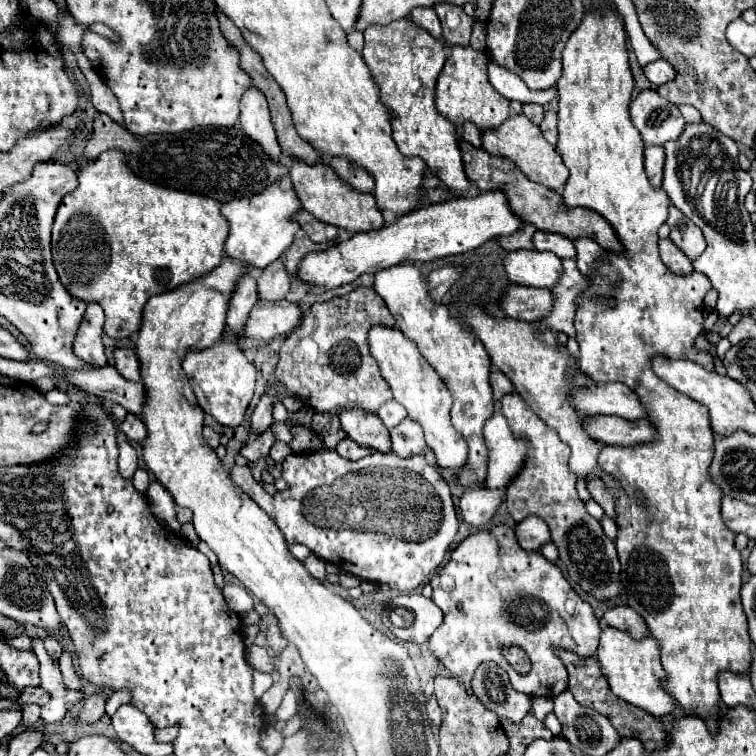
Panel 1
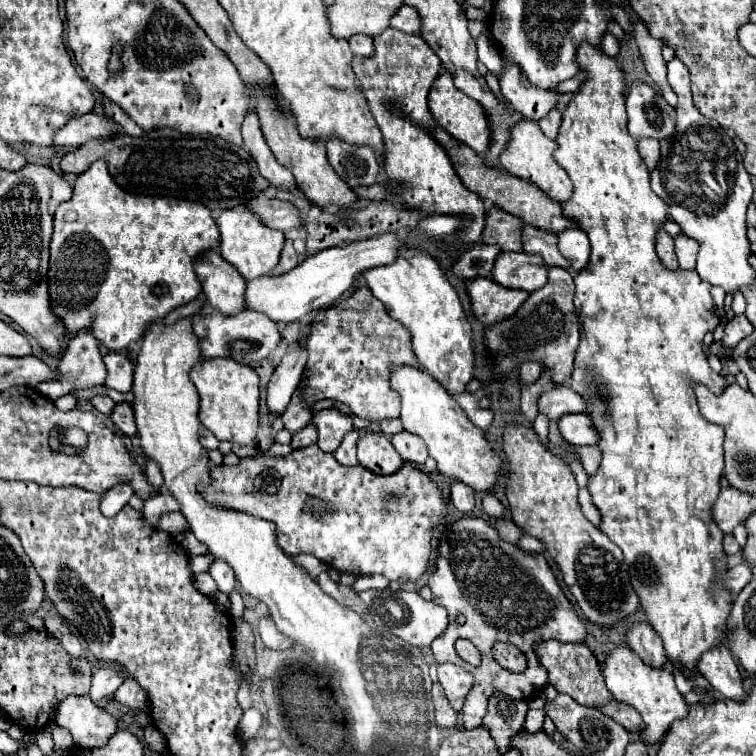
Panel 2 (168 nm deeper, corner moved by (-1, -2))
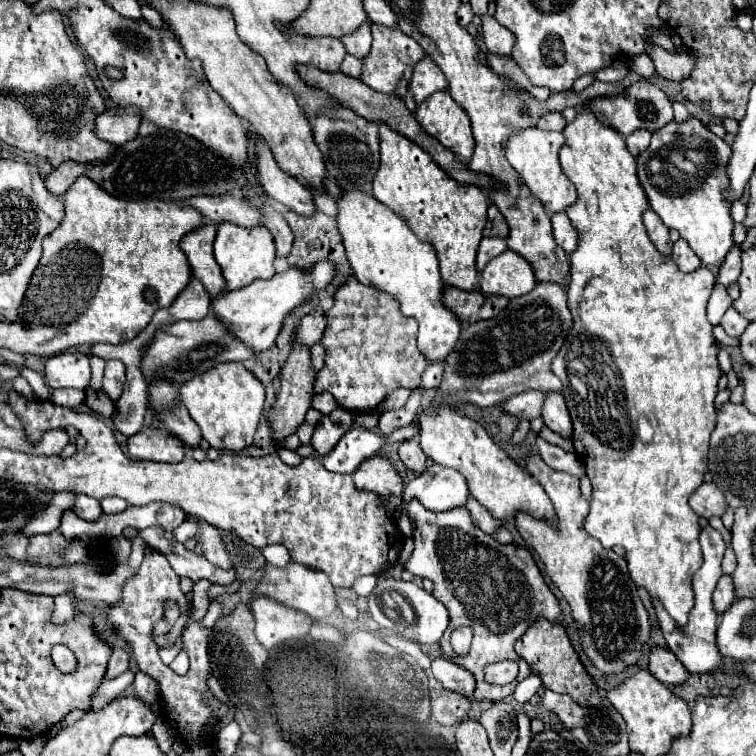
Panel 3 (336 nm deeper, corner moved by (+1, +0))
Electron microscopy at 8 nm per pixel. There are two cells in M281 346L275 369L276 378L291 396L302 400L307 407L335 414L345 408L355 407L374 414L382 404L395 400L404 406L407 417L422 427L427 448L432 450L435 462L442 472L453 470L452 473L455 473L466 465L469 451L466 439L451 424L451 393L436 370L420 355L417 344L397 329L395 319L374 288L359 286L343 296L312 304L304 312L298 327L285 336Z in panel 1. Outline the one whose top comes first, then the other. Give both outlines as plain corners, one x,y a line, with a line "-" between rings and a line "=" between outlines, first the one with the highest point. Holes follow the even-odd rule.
359,286
343,296
333,297
327,302
316,302
304,312
303,318
294,331
285,336
279,351
279,362
275,369
276,378
295,396
318,412
335,413
345,408
357,408
369,413
377,413
382,404
393,400
392,391
382,378
380,369
369,350
369,330
374,326
396,327
395,319
388,311
384,300
374,288
=
374,326
369,330
369,350
379,366
382,378
392,391
393,400
404,406
407,417
422,427
427,448
432,450
440,470
459,471
466,465
468,446
464,435
452,426
450,409
452,395
438,373
420,355
417,344
406,338
397,327

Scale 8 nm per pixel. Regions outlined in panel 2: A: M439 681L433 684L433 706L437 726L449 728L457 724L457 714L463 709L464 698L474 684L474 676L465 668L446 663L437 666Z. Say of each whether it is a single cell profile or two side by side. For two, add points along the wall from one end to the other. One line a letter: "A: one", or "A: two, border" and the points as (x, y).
A: two, border (438, 682), (444, 691), (448, 704), (454, 712)

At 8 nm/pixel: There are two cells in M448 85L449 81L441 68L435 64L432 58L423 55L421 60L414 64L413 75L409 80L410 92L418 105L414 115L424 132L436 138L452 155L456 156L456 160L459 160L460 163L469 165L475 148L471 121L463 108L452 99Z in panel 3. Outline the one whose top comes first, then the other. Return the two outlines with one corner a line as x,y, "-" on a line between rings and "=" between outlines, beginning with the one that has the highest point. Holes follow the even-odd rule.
427,55
414,64
413,75
409,80
410,92
417,105
421,105
434,92
448,89
449,81
443,71
=
449,90
434,92
430,98
418,105
416,109
417,111
414,115
420,127
423,127
423,131
436,138
452,155
456,156
456,160
459,160
460,163
469,165
475,148
471,121
469,121
463,108
452,99

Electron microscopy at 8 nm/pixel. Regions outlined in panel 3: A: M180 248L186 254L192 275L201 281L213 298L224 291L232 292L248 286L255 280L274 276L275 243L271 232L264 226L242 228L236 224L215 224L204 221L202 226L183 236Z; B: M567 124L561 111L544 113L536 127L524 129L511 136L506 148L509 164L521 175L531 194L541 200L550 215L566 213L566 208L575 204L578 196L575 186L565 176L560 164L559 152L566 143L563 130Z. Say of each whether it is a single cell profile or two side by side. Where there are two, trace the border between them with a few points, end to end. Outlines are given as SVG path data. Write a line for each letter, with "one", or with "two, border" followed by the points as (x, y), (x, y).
A: two, border (218, 225), (212, 243), (212, 253), (220, 267), (224, 281), (224, 290)
B: two, border (536, 127), (549, 130), (562, 131)

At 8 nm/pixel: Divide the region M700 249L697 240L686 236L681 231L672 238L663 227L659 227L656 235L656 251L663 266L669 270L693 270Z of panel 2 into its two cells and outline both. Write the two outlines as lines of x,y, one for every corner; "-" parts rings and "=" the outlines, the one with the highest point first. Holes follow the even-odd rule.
659,227
656,235
656,251
663,266
669,270
680,269
675,252
674,238
670,236
663,227
=
681,231
678,236
674,237
674,246
680,269
693,270
696,268
696,258
700,249
697,240
686,236

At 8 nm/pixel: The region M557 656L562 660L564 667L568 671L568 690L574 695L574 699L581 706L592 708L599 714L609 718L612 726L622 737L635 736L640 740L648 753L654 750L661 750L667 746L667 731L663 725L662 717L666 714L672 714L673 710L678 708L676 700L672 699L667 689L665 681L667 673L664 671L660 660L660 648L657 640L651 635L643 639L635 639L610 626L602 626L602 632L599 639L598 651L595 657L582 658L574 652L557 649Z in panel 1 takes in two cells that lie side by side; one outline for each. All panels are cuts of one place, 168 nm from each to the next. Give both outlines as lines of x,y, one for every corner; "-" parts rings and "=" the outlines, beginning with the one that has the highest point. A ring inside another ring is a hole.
604,625
595,658
614,696
658,719
666,714
672,714
673,710
678,708
676,700
672,699
665,689
667,673
661,664
657,640
651,635
635,639
627,632
=
557,649
557,656
562,660
564,667
568,671
567,689
574,695
574,699
581,706
592,708
592,710
596,710
599,714
609,718
612,726
616,728
620,736
637,737
648,753
654,752
654,750
661,750
667,746
668,729
663,725
662,719
654,718
652,714
648,714
648,712
637,708
637,706
632,706
629,702
625,702
625,700
614,696
595,657
582,658
582,656
574,654
574,652
561,649

